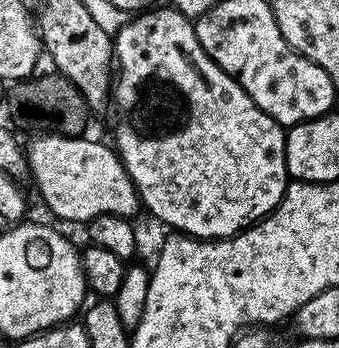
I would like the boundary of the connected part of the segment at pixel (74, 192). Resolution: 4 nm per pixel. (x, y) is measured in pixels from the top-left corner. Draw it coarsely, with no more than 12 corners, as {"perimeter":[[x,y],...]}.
{"perimeter":[[38,134],[28,174],[57,219],[133,217],[108,142]]}

